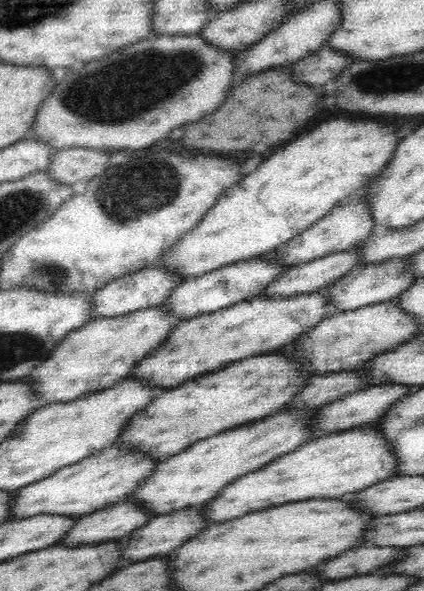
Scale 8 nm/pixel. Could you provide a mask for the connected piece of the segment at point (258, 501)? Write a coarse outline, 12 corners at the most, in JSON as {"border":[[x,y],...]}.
{"border":[[363,426],[312,439],[202,506],[217,524],[395,478]]}

